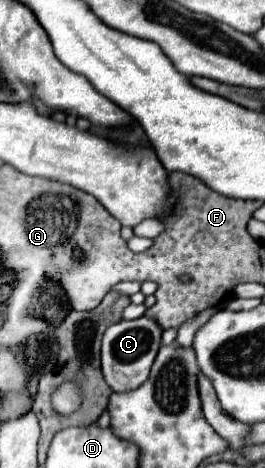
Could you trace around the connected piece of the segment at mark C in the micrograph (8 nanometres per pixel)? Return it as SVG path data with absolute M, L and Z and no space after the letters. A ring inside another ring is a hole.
M142 316L136 320L120 320L106 328L102 338L102 374L106 384L114 392L128 392L142 386L148 380L150 368L160 348L162 330L154 320Z

